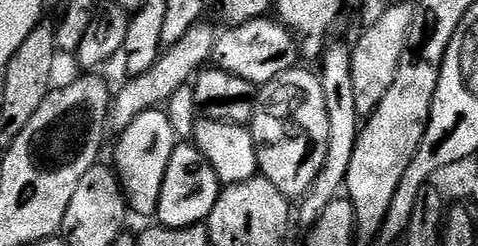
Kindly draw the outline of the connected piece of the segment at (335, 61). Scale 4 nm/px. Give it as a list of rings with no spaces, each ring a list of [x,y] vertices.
[[[328,45],[321,56],[323,74],[318,75],[321,92],[325,92],[325,112],[329,112],[329,152],[326,153],[325,164],[317,174],[317,180],[303,195],[297,206],[297,222],[303,228],[310,228],[325,212],[335,198],[340,197],[341,191],[347,185],[349,160],[353,160],[353,148],[357,144],[357,136],[361,129],[361,119],[357,112],[357,103],[353,92],[353,68],[351,67],[351,51],[345,45]]]

